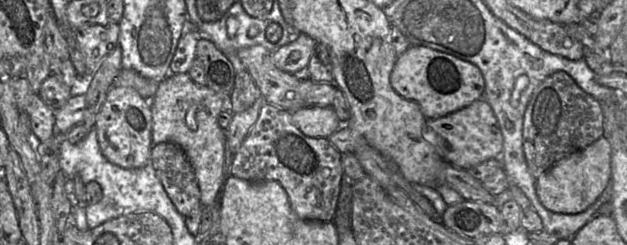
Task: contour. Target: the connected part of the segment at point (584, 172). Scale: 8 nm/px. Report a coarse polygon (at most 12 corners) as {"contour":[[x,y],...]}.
{"contour":[[601,136],[535,182],[541,204],[576,214],[611,179]]}

